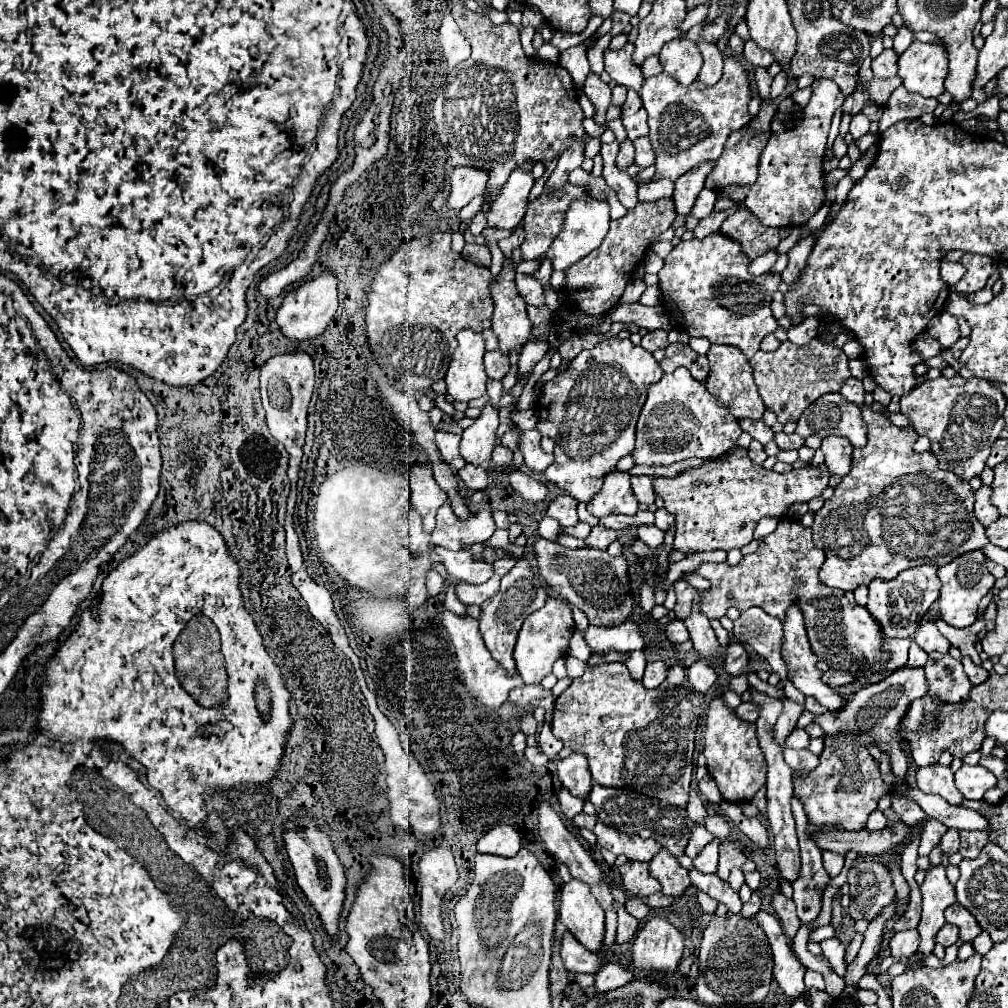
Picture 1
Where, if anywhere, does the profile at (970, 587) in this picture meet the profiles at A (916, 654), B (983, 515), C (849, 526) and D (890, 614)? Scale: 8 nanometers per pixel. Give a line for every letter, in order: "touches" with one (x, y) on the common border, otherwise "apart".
A: apart
B: apart
C: touches (959, 556)
D: touches (941, 583)

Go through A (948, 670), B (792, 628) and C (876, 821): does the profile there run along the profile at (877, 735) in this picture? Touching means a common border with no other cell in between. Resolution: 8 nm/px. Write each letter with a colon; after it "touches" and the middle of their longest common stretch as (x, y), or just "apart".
A: touches (926, 680)
B: touches (838, 710)
C: touches (868, 816)

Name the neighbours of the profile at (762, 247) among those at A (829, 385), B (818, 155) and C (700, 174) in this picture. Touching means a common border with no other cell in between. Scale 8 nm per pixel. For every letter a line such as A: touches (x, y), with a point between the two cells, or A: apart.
A: apart
B: touches (758, 218)
C: apart

